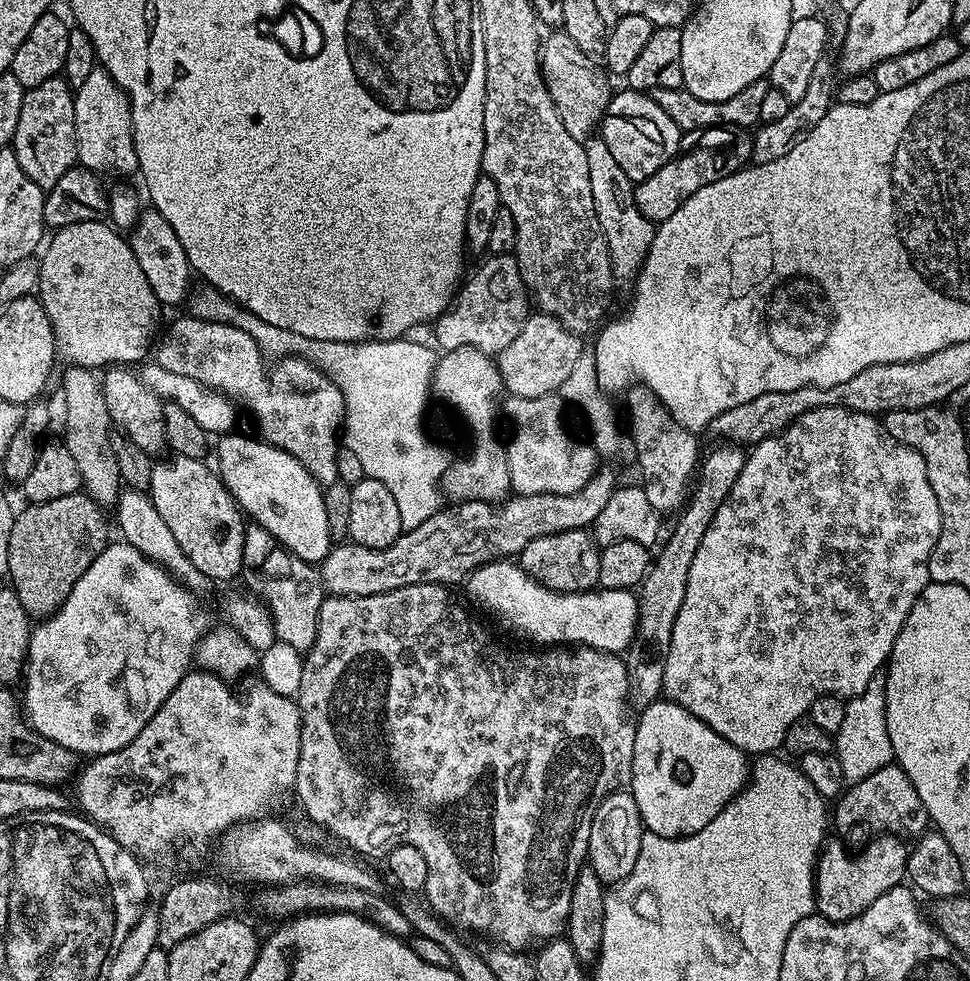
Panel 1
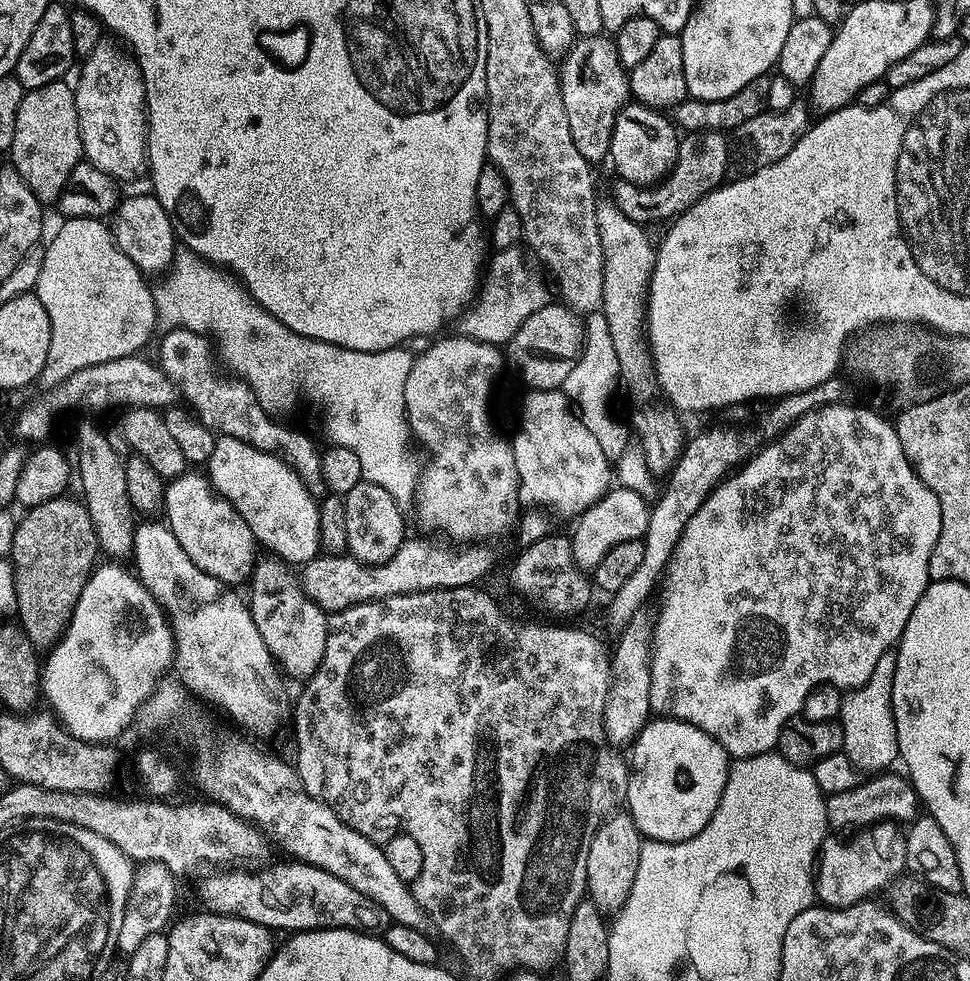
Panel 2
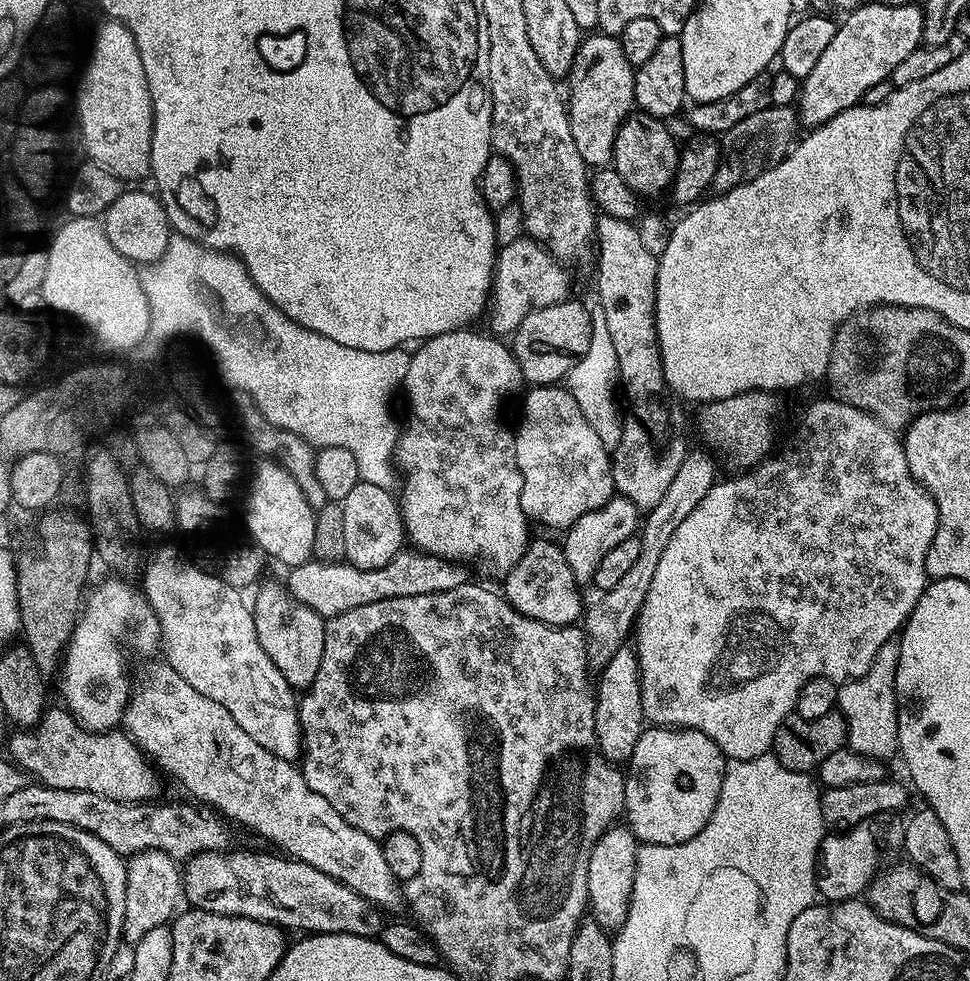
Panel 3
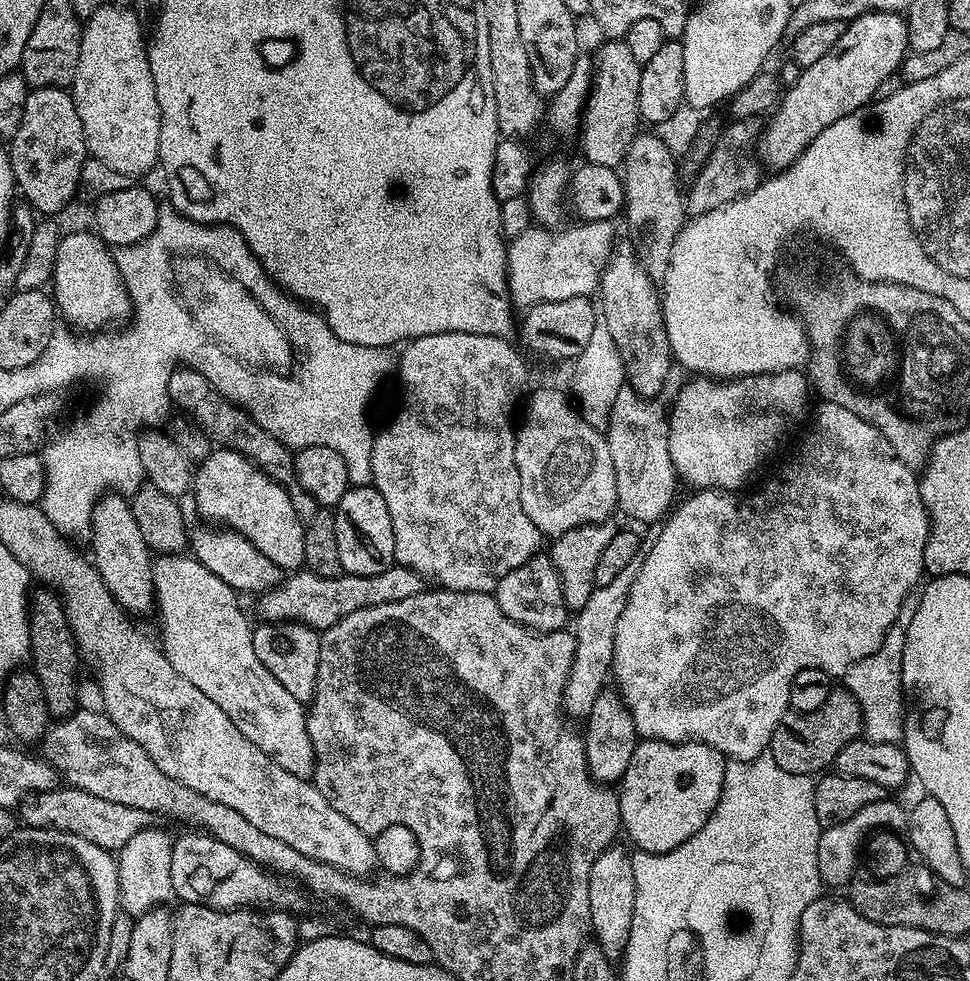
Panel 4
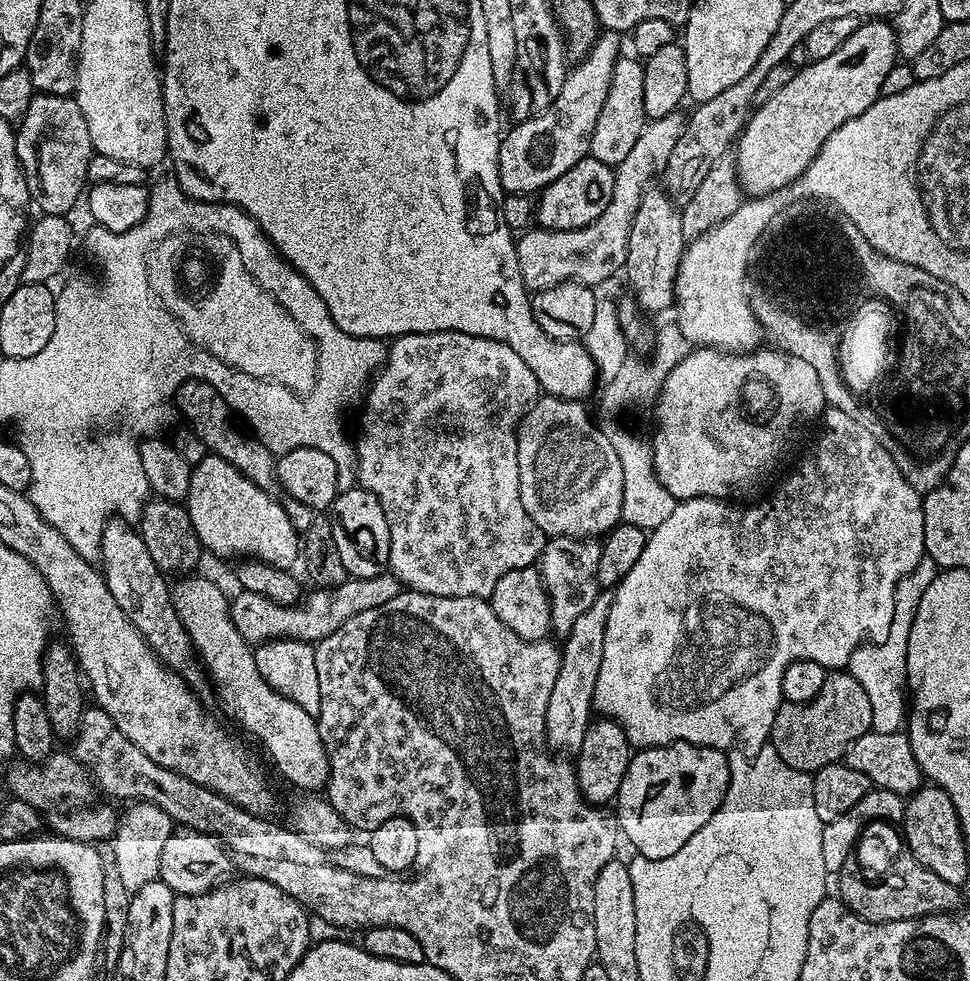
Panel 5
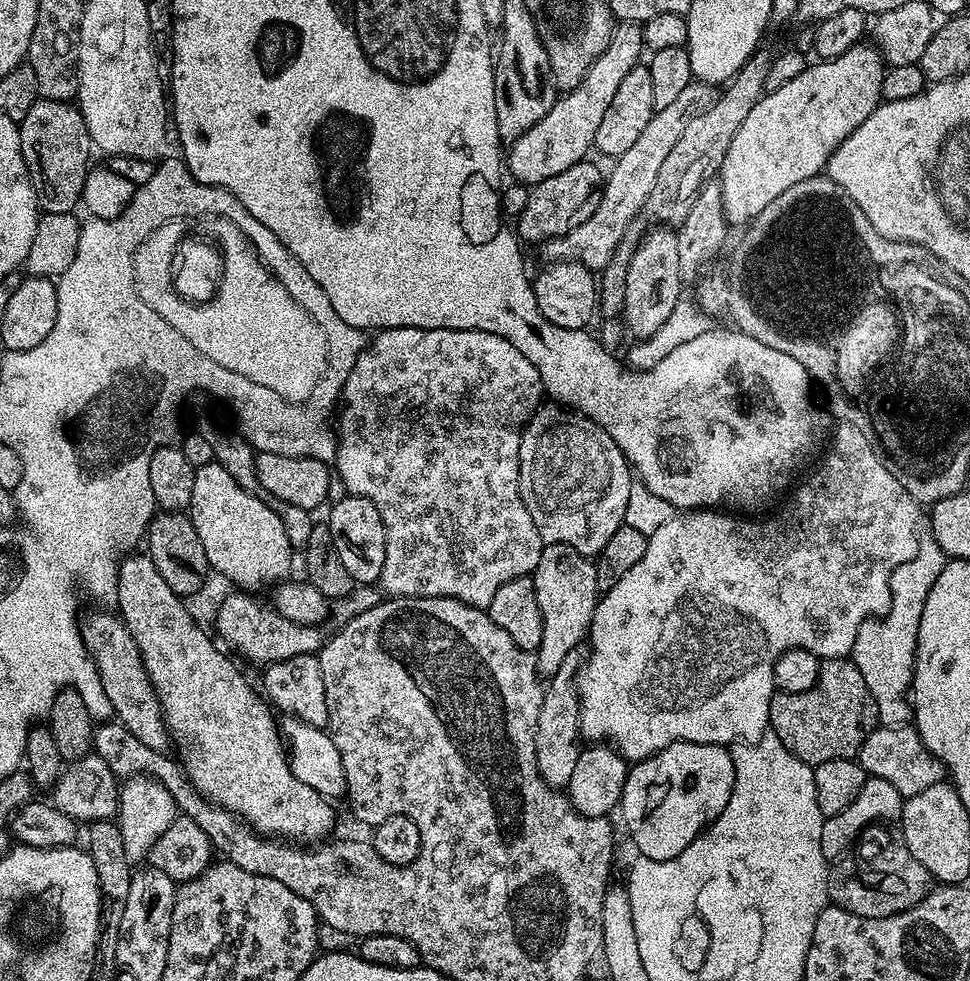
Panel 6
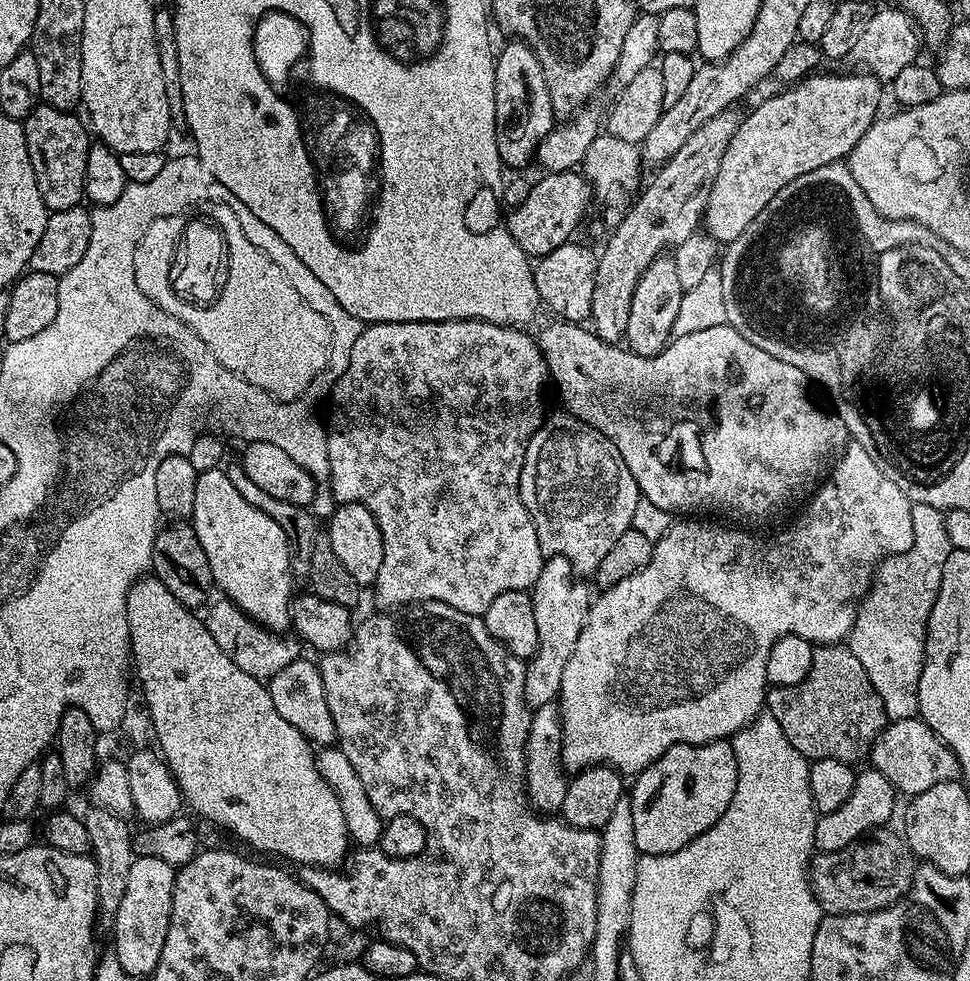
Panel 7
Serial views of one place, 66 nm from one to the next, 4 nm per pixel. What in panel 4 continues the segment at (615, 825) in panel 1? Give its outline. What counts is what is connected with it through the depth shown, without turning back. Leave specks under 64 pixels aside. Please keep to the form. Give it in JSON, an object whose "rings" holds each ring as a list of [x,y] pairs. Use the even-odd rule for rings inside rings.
{"rings":[[[613,846],[602,850],[590,866],[590,929],[594,943],[613,962],[621,959],[630,938],[630,926],[634,922],[634,866],[629,849]]]}

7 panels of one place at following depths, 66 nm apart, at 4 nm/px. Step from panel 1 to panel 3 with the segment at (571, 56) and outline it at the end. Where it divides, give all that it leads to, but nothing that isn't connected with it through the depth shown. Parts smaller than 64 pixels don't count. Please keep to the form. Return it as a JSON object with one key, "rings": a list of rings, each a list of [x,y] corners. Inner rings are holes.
{"rings":[[[588,34],[581,39],[572,70],[566,77],[566,103],[570,134],[574,134],[574,146],[578,146],[578,154],[582,154],[589,169],[599,170],[612,164],[618,130],[633,111],[636,102],[635,77],[636,69],[626,60],[626,54],[623,53],[617,37]]]}

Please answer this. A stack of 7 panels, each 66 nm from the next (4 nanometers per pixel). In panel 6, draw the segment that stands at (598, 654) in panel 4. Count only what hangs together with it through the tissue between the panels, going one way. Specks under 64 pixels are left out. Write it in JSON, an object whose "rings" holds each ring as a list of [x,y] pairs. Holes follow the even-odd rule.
{"rings":[[[583,647],[570,650],[566,658],[562,658],[562,666],[547,681],[542,698],[542,710],[538,710],[538,726],[535,734],[536,761],[539,774],[551,788],[565,789],[575,763],[580,756],[580,695],[576,693],[576,677],[580,667],[584,665],[586,652]]]}

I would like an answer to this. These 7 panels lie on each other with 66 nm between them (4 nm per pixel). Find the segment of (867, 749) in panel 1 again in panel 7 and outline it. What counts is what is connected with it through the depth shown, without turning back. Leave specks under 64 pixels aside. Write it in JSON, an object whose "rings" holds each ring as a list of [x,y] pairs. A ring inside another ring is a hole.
{"rings":[[[913,504],[912,521],[914,542],[910,550],[897,552],[881,560],[880,567],[876,569],[874,583],[862,604],[863,611],[866,610],[868,613],[865,616],[863,613],[863,622],[857,623],[846,637],[847,648],[853,652],[859,662],[862,662],[862,670],[866,670],[870,682],[881,696],[889,721],[905,720],[919,713],[920,703],[916,691],[919,688],[920,675],[924,670],[928,619],[942,582],[942,566],[946,562],[948,553],[953,549],[946,530],[946,516],[941,509],[926,504]]]}

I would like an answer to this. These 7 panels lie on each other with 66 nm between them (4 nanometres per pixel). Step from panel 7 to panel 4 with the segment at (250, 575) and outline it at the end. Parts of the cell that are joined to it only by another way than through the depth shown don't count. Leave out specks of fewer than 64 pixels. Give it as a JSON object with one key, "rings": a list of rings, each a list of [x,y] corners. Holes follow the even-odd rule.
{"rings":[[[213,447],[205,460],[195,465],[191,499],[196,499],[201,521],[227,526],[254,542],[270,562],[285,570],[296,570],[304,562],[304,525],[290,502],[287,487],[274,482],[254,462],[229,448]]]}

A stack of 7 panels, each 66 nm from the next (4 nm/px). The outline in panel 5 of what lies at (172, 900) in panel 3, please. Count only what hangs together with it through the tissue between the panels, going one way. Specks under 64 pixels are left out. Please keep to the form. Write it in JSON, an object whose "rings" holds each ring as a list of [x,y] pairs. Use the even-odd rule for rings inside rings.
{"rings":[[[132,802],[119,817],[116,834],[110,841],[112,860],[116,863],[114,875],[122,880],[128,893],[134,894],[142,886],[158,879],[162,850],[166,847],[166,838],[174,831],[174,822],[166,810],[157,804],[147,802]]]}

